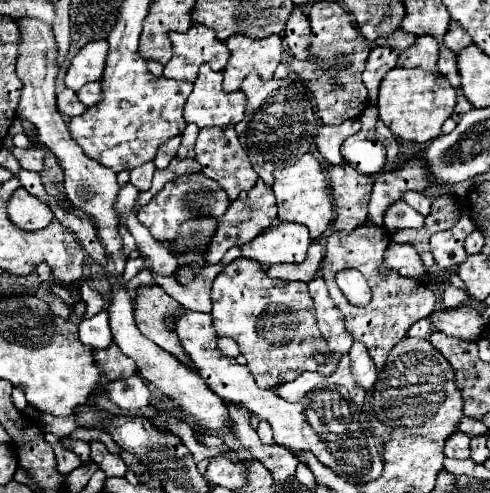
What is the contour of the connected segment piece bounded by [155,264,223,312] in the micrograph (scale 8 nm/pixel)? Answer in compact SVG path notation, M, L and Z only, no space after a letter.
M221 264L215 266L207 266L203 268L195 280L187 286L175 282L173 276L155 276L155 282L159 286L165 288L165 292L169 296L173 296L173 300L179 300L179 304L185 310L197 310L197 312L209 312L211 310L211 300L209 300L209 290L211 284L215 280L215 276L223 270Z

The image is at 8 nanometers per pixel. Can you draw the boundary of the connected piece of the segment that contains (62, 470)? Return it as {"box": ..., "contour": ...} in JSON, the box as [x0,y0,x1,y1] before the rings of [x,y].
{"box":[45,434,81,476],"contour":[[[45,434],[45,440],[53,446],[53,452],[55,452],[55,458],[57,458],[57,470],[59,470],[59,474],[65,476],[65,474],[69,474],[69,472],[73,472],[75,468],[81,466],[79,456],[73,454],[71,450],[65,450],[65,448],[61,446],[61,442],[59,442],[57,436]]]}

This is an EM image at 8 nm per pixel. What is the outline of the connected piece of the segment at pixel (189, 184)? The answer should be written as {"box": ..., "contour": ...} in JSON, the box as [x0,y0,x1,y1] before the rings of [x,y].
{"box":[137,174,229,244],"contour":[[[191,174],[191,176],[179,176],[177,180],[165,184],[165,188],[147,204],[139,210],[137,220],[149,228],[149,232],[155,236],[155,240],[169,244],[169,240],[175,240],[179,226],[195,216],[213,216],[217,220],[223,218],[223,212],[229,208],[227,194],[219,184],[213,184],[207,180],[203,174]]]}

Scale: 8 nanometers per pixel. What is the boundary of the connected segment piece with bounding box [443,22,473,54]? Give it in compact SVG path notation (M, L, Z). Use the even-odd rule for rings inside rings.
M451 22L451 24L449 24L449 30L447 30L445 38L443 38L443 42L445 42L447 48L451 48L455 54L459 54L459 52L461 52L463 48L467 48L473 40L471 40L471 36L469 36L459 24Z

